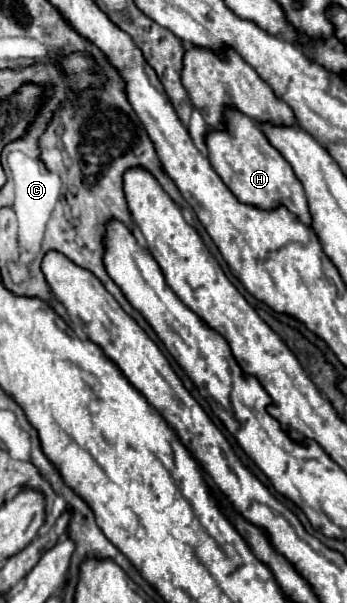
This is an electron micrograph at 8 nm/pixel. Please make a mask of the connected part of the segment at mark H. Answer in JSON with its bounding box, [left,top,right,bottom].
[206,111,312,229]

